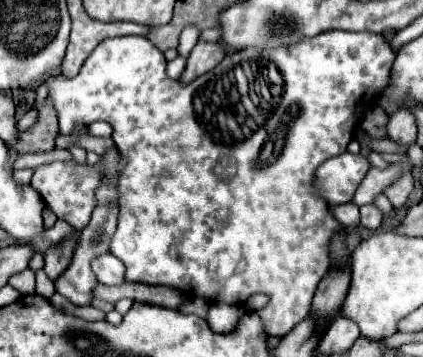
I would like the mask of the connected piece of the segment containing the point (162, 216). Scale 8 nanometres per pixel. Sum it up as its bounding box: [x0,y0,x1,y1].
[46,31,394,337]

